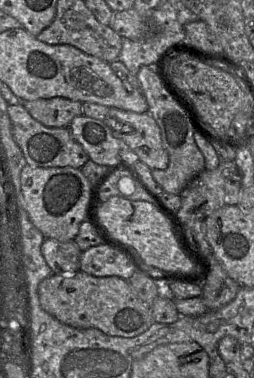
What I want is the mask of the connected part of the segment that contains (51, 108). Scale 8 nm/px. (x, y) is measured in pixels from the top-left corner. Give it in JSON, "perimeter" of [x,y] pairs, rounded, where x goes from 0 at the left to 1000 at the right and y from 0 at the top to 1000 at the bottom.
{"perimeter":[[[248,257],[106,265],[94,283],[138,317],[185,336],[272,336],[299,307],[327,302],[319,270]]]}

